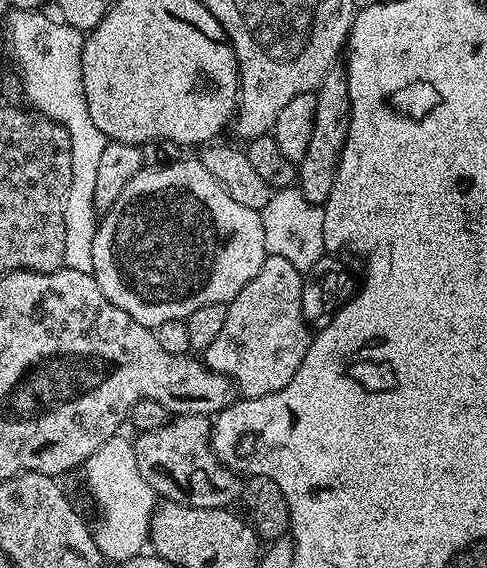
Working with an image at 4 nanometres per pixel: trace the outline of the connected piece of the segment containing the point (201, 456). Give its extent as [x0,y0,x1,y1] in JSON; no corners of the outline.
[132,413,241,509]

